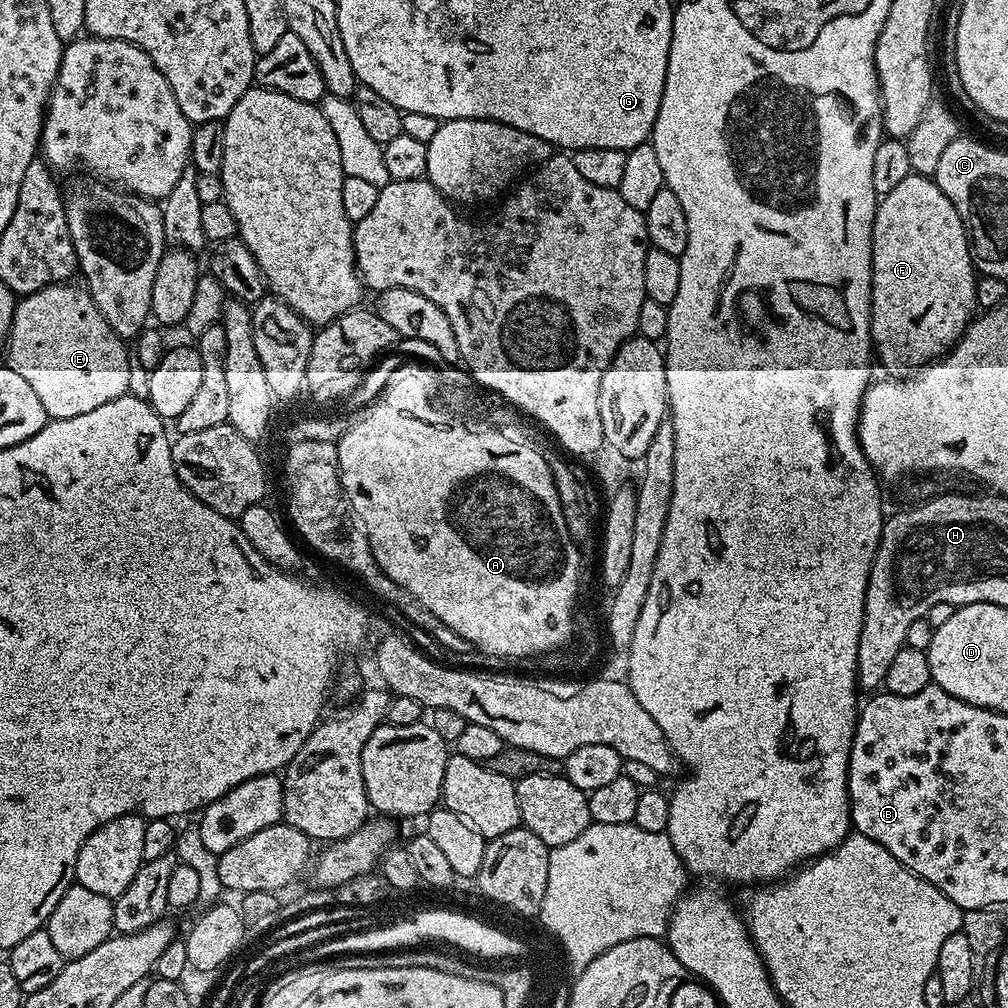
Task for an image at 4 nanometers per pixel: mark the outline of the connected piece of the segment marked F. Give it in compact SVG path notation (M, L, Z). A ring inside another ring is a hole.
M915 174L902 178L902 183L894 186L894 190L890 190L890 194L883 196L877 203L876 217L872 223L872 334L870 339L879 363L881 360L888 368L896 368L899 364L919 366L947 356L968 329L968 325L973 323L974 313L978 308L976 303L977 279L978 273L976 267L972 265L972 255L968 249L968 235L964 229L964 223L958 210L954 210L950 198L942 194L935 179Z

